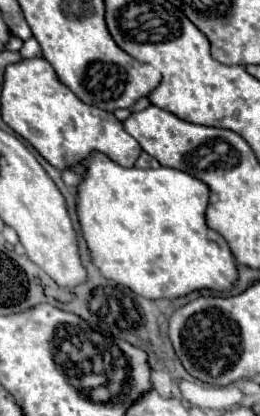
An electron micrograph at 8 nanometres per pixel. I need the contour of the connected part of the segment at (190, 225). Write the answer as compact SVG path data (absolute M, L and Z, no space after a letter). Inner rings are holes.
M91 153L85 159L87 173L79 185L77 211L93 263L107 279L129 287L147 299L177 299L191 291L231 291L237 281L237 261L227 241L207 227L205 211L209 205L209 187L179 169L157 167L137 169L121 167L103 153Z

